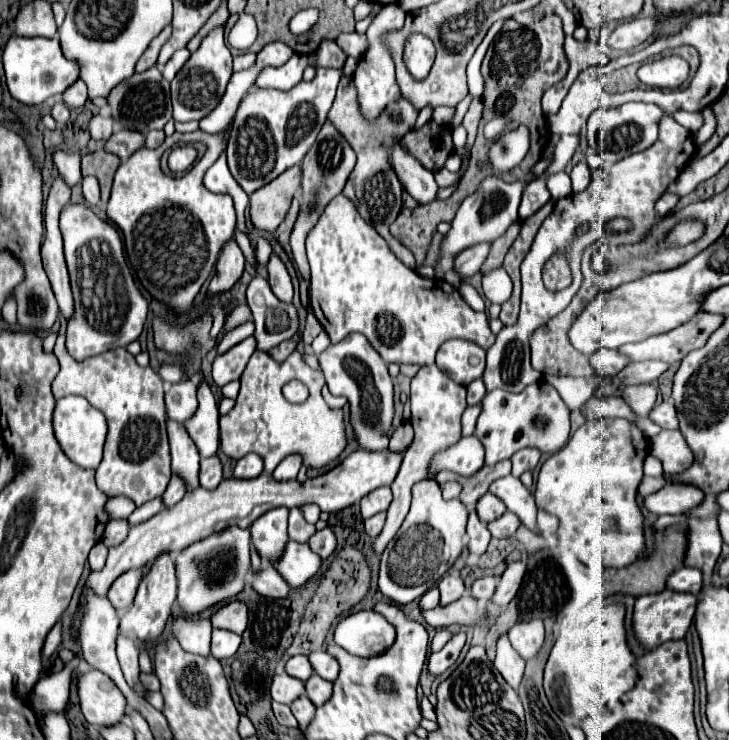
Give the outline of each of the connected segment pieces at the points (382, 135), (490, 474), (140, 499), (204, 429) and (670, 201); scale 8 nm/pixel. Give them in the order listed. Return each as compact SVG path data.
M344 76L340 80L334 104L328 112L328 122L338 132L342 132L342 136L348 140L348 144L354 148L354 152L358 156L356 168L352 170L342 194L356 204L360 216L388 242L388 246L396 254L396 258L402 264L406 264L408 268L416 267L414 255L408 248L402 248L402 244L398 244L398 240L394 240L388 232L388 226L396 220L396 216L402 210L402 198L400 198L402 186L398 184L398 178L394 176L394 170L390 168L386 148L380 146L380 140L384 140L384 142L388 142L390 138L400 140L406 132L412 130L416 116L418 116L418 112L414 112L414 108L410 108L410 104L406 104L406 100L400 100L398 104L394 104L394 108L390 108L390 112L386 112L386 116L382 116L382 120L378 120L378 124L366 124L366 120L362 120L362 116L358 116L356 92L354 92L354 84L348 76Z
M502 460L494 466L484 466L482 470L478 470L474 476L454 476L452 472L440 472L438 480L456 480L462 486L460 492L460 502L466 506L474 506L474 496L482 496L484 492L488 492L490 480L498 480L502 476L510 474L510 460Z
M60 332L54 346L54 354L60 362L60 372L52 382L52 394L56 398L70 394L84 396L106 416L108 424L104 458L96 468L98 488L106 492L106 496L124 494L134 500L136 506L162 496L172 478L170 448L166 436L166 410L162 404L162 378L150 366L138 366L126 348L108 350L100 356L90 356L78 362L68 354L64 340L66 336Z
M202 380L202 382L198 382L198 408L196 408L194 416L184 422L184 428L186 428L188 436L194 440L202 458L214 456L218 452L218 446L220 446L218 418L220 418L220 414L216 408L216 400L210 392L208 382Z
M664 194L664 196L656 202L656 212L658 212L660 216L670 214L670 210L674 210L676 202L678 202L678 196L674 196L674 194Z

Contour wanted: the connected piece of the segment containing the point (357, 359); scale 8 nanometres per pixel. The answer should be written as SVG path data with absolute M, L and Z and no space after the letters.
M348 334L342 342L330 344L320 356L320 370L334 396L346 396L352 412L352 426L364 450L388 448L394 416L394 392L388 368L362 334Z

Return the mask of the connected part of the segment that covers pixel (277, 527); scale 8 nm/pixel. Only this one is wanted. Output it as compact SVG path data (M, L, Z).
M284 506L268 510L260 518L256 518L250 526L252 532L252 544L260 552L264 560L276 560L282 554L282 548L286 546L286 516L288 510Z

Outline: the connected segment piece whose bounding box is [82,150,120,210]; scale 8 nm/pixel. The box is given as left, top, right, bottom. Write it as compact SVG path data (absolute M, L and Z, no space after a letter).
M98 150L82 156L82 174L92 174L100 182L100 204L98 204L100 210L104 210L108 204L110 186L118 166L120 166L120 158L106 150Z

